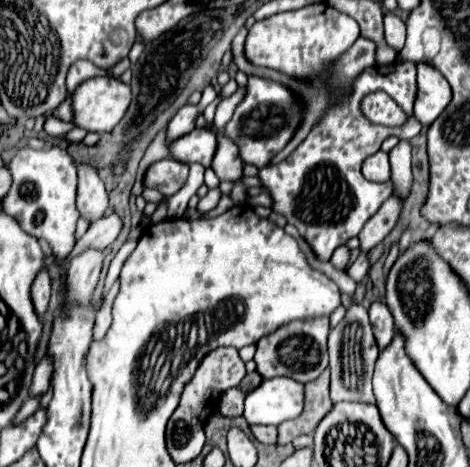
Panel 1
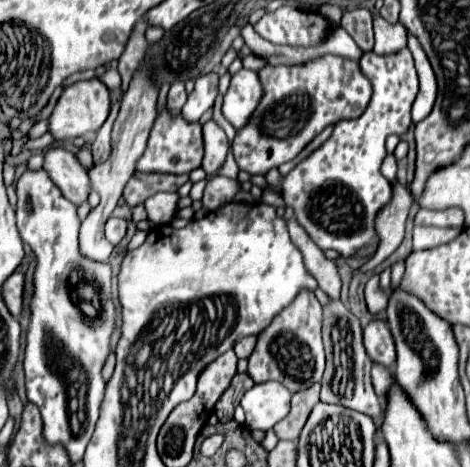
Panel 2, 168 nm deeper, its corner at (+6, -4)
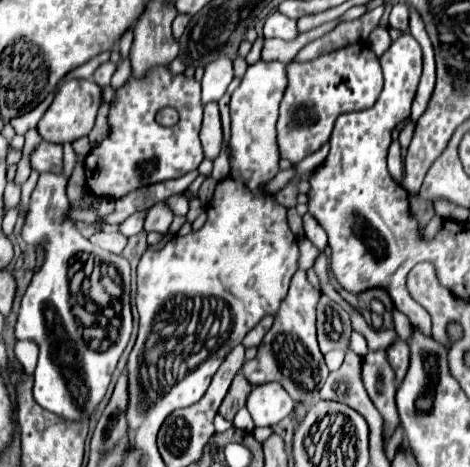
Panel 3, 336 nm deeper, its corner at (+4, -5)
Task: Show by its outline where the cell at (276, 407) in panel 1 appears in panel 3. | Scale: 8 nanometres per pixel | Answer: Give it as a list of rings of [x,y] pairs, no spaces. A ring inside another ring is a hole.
[[[270,382],[254,386],[246,406],[256,426],[274,426],[294,410],[294,400],[278,382]]]

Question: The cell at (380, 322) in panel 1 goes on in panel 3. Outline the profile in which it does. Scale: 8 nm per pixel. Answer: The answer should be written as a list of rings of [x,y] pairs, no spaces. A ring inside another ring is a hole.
[[[396,340],[390,348],[388,348],[388,358],[392,362],[392,368],[396,370],[396,382],[400,384],[408,372],[408,364],[410,364],[410,348],[406,342]]]

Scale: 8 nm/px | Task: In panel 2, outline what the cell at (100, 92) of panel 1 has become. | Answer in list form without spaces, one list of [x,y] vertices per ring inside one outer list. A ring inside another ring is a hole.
[[[90,79],[90,81],[76,81],[74,85],[66,87],[64,93],[60,95],[52,115],[50,115],[50,133],[56,137],[56,141],[64,141],[64,139],[74,139],[86,133],[96,133],[108,113],[110,113],[112,101],[110,101],[110,91],[108,87],[100,81],[100,79]]]

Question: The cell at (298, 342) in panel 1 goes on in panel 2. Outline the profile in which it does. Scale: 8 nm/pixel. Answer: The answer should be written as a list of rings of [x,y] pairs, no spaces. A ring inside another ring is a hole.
[[[306,291],[300,293],[292,305],[288,305],[260,335],[256,349],[248,357],[248,375],[254,379],[254,383],[264,383],[264,381],[280,381],[286,385],[292,393],[300,389],[308,389],[312,383],[320,381],[324,373],[324,347],[322,347],[322,305],[314,297],[314,293]]]

